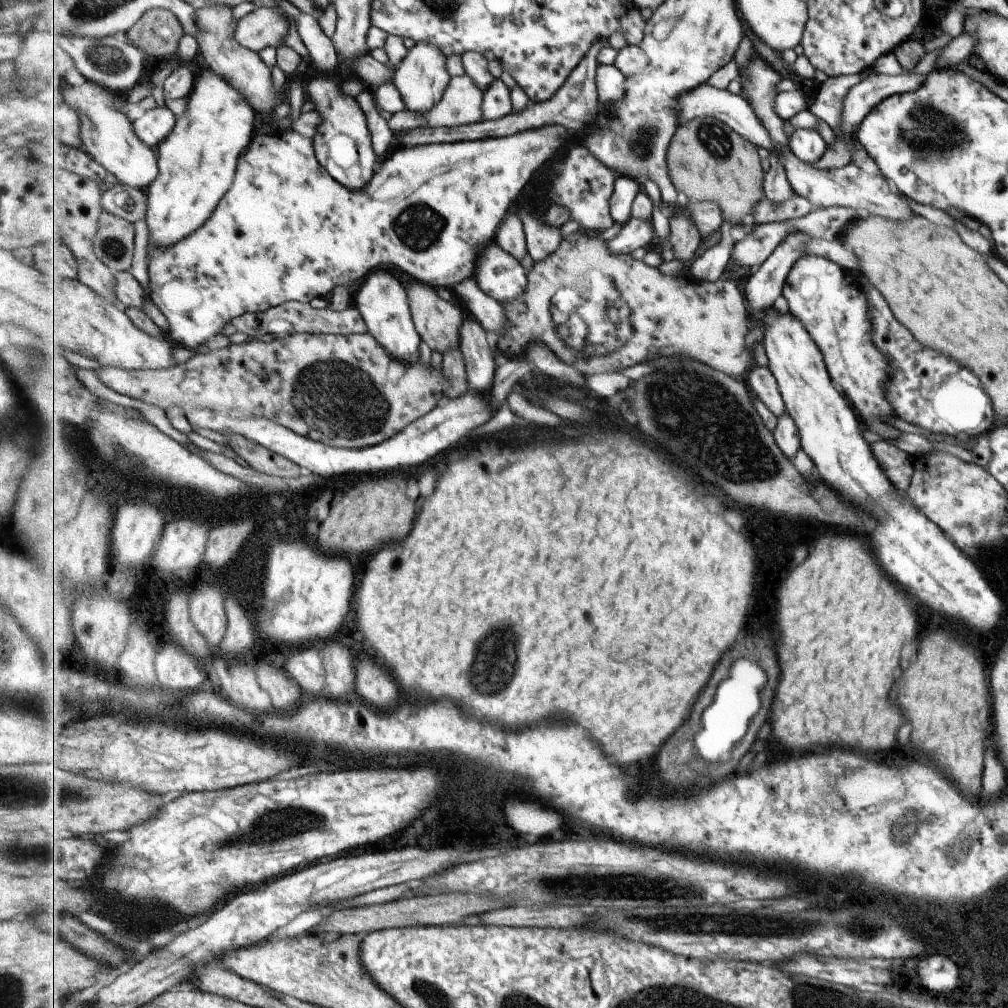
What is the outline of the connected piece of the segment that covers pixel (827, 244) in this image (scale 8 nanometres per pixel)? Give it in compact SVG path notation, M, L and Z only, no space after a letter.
M811 237L809 244L805 244L805 255L829 258L831 262L838 263L840 267L848 271L859 272L859 266L861 266L857 262L857 258L853 256L853 252L849 248L845 248L837 239L826 241Z

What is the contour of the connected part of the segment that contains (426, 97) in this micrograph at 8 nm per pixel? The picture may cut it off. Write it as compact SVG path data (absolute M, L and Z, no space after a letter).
M417 42L409 50L407 58L401 62L401 66L397 69L394 80L405 104L407 104L407 110L411 110L411 112L415 110L417 114L427 114L433 106L437 106L442 101L453 78L447 72L446 60L447 56L435 44L429 44L429 42Z

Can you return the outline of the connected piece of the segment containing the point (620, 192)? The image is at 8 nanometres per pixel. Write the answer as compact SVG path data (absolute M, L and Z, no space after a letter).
M618 176L610 208L613 218L620 225L625 225L632 217L632 206L641 190L643 189L635 178Z

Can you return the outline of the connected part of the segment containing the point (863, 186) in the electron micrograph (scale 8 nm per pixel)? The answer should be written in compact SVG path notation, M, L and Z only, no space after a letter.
M781 146L777 150L781 158L785 160L785 170L789 184L799 195L811 201L813 209L825 207L845 207L857 208L857 210L867 210L869 214L877 214L881 218L905 218L911 216L910 206L903 196L879 174L866 173L861 168L852 163L841 168L831 168L831 170L817 170L811 163L797 158L790 146Z

